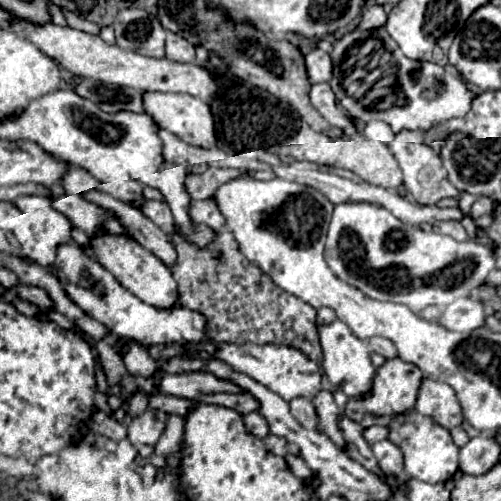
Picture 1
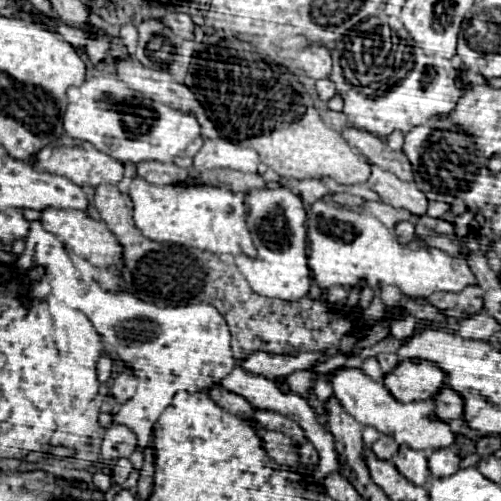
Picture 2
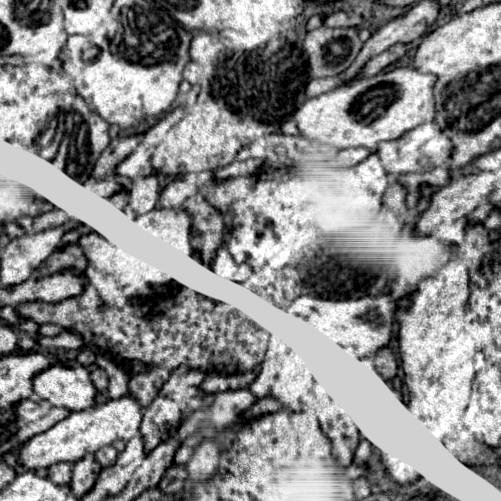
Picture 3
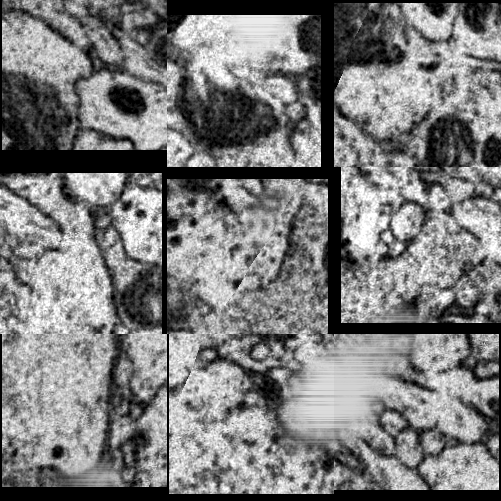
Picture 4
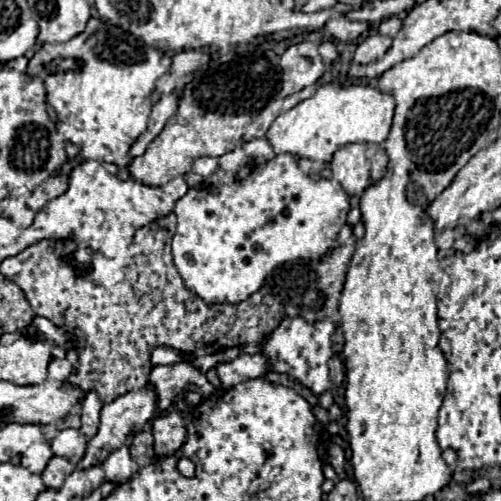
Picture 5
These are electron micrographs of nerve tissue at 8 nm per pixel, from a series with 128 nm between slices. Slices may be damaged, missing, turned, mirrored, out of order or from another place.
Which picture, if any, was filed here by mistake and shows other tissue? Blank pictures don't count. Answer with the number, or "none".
none

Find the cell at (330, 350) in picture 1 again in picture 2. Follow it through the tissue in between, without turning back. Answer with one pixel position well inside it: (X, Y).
(413, 424)

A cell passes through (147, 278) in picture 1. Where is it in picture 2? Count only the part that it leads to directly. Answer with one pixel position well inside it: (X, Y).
(87, 238)

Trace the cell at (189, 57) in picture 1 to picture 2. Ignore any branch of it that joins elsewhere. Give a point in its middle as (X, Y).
(181, 24)

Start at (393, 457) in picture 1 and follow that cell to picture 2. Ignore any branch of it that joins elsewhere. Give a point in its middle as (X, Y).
(387, 446)

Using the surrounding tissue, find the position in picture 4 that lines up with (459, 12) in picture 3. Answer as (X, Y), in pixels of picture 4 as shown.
(45, 19)

